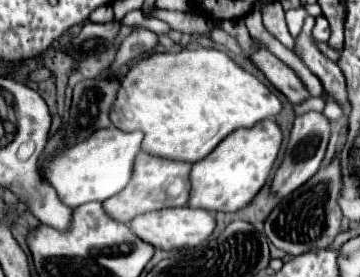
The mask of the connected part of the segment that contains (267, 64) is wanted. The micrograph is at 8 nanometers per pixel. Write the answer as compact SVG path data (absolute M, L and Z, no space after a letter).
M262 47L258 53L254 53L252 61L268 77L268 81L288 97L290 103L298 105L310 97L308 89L304 87L300 77L294 73L294 69L290 69L286 63L282 63L278 57L274 57L266 47Z

